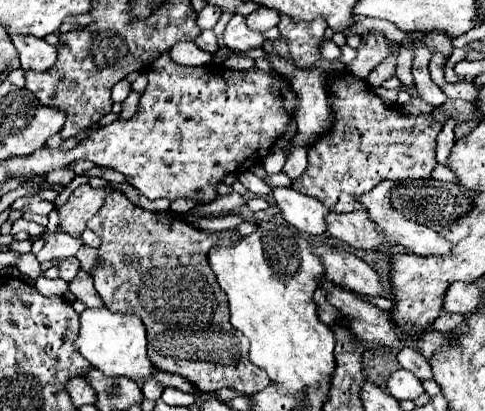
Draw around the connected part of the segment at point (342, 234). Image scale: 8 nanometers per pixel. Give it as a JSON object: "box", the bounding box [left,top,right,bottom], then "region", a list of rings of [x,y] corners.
{"box":[326,210,386,250],"region":[[[358,210],[358,212],[350,212],[350,214],[338,214],[338,212],[330,212],[326,216],[326,224],[328,224],[328,234],[348,242],[354,248],[366,248],[372,250],[380,244],[386,246],[386,240],[382,240],[382,236],[378,236],[378,232],[374,232],[374,228],[370,228],[370,220],[366,220],[366,212]]]}

